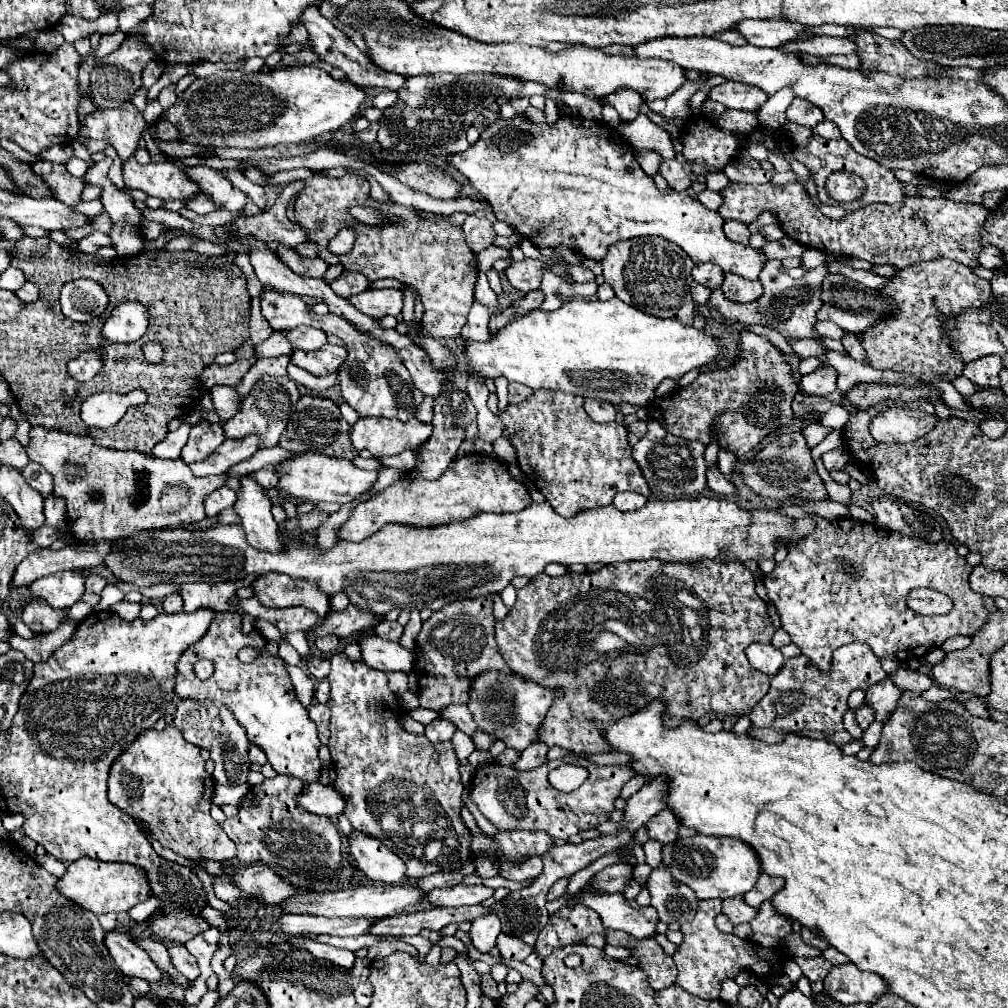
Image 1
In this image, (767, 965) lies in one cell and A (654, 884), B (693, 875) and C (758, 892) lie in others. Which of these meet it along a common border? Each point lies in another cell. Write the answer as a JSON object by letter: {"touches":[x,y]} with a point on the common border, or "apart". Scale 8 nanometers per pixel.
{"A":{"touches":[694,916]},"B":{"touches":[711,898]},"C":"apart"}

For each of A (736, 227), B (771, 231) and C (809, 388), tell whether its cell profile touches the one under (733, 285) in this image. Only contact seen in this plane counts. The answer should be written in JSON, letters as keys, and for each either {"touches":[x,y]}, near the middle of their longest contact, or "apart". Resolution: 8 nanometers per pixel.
{"A":"apart","B":"apart","C":"apart"}

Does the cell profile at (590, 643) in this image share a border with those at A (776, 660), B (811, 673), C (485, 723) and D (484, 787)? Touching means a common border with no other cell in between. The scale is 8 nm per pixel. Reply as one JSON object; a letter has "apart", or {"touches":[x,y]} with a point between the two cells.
{"A":{"touches":[750,662]},"B":{"touches":[762,696]},"C":{"touches":[543,686]},"D":{"touches":[578,754]}}

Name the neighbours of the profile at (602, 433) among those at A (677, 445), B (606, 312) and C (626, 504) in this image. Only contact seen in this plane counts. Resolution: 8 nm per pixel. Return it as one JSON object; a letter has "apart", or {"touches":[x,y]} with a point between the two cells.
{"A":{"touches":[642,473]},"B":{"touches":[560,390]},"C":{"touches":[630,491]}}

